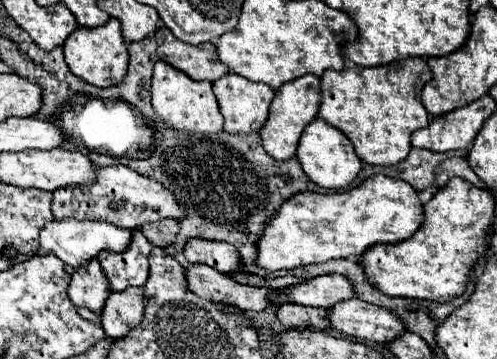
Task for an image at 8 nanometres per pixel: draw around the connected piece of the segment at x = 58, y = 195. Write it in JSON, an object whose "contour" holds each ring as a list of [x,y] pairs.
{"contour":[[[108,166],[108,168],[98,168],[98,178],[94,186],[82,186],[82,188],[68,186],[66,190],[56,190],[52,200],[52,214],[56,220],[62,218],[104,220],[120,228],[140,228],[142,224],[158,222],[164,218],[182,220],[186,216],[186,210],[174,198],[174,194],[154,178],[140,176],[138,172],[126,166]]]}

